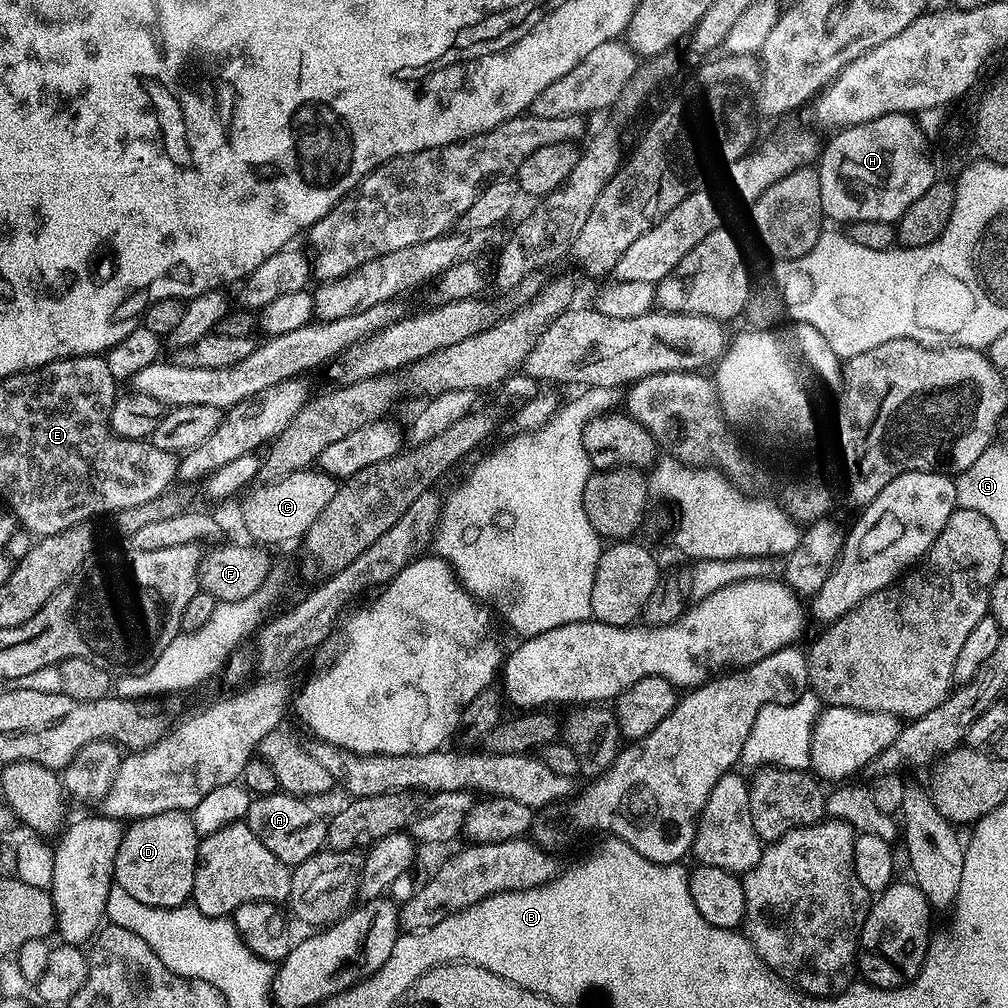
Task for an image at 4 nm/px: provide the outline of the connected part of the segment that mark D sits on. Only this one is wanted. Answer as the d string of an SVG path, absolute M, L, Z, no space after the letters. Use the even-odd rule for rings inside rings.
M188 812L150 814L141 820L131 821L124 828L124 837L114 858L112 879L115 887L159 908L187 905L192 900L200 841L201 837L196 835L194 822Z

